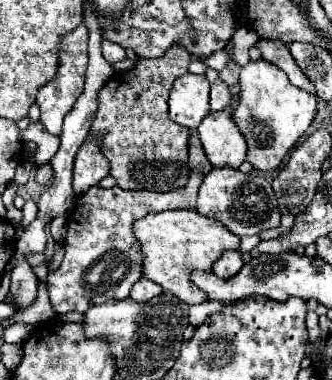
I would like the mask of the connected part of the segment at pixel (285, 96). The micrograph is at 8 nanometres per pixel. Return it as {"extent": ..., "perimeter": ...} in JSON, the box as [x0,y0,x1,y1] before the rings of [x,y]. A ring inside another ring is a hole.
{"extent":[234,60,316,172],"perimeter":[[[258,60],[258,62],[248,62],[242,68],[242,72],[240,72],[240,104],[234,112],[234,120],[238,122],[238,128],[242,130],[242,134],[248,140],[248,158],[246,160],[256,170],[274,172],[282,164],[288,150],[292,150],[298,144],[300,136],[306,134],[306,130],[310,128],[314,116],[316,116],[316,96],[302,90],[302,88],[292,86],[288,82],[286,74],[282,70],[278,70],[276,66],[270,66],[270,62]]]}

